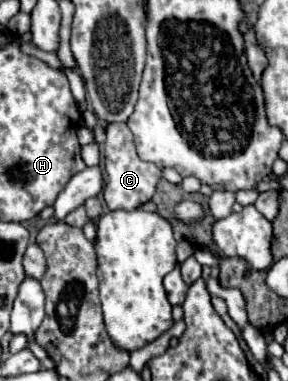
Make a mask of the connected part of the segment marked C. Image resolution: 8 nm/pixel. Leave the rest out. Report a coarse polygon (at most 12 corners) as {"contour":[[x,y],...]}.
{"contour":[[109,123],[105,203],[133,211],[161,179],[139,159],[127,123]]}

